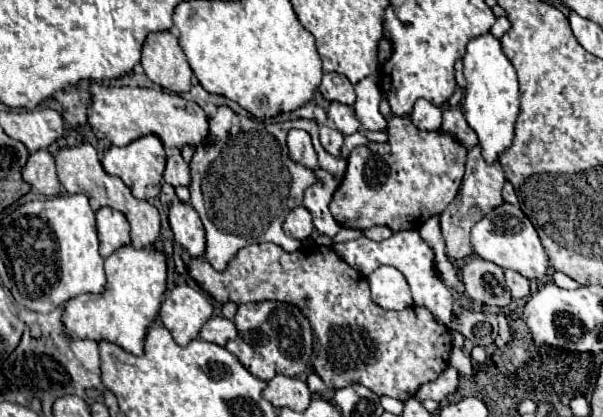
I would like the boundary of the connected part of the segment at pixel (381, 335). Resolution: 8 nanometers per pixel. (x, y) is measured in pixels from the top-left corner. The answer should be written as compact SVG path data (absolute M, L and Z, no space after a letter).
M251 244L241 248L229 262L227 270L215 270L203 256L191 258L189 276L209 292L217 302L261 302L277 300L297 306L313 328L313 354L311 366L325 382L327 388L345 388L351 384L363 384L377 396L391 396L407 400L415 396L421 384L435 380L445 368L451 350L451 334L447 326L439 324L433 314L423 306L409 306L403 312L387 312L371 300L367 278L351 268L331 246L303 246L297 252L285 252L277 244Z

